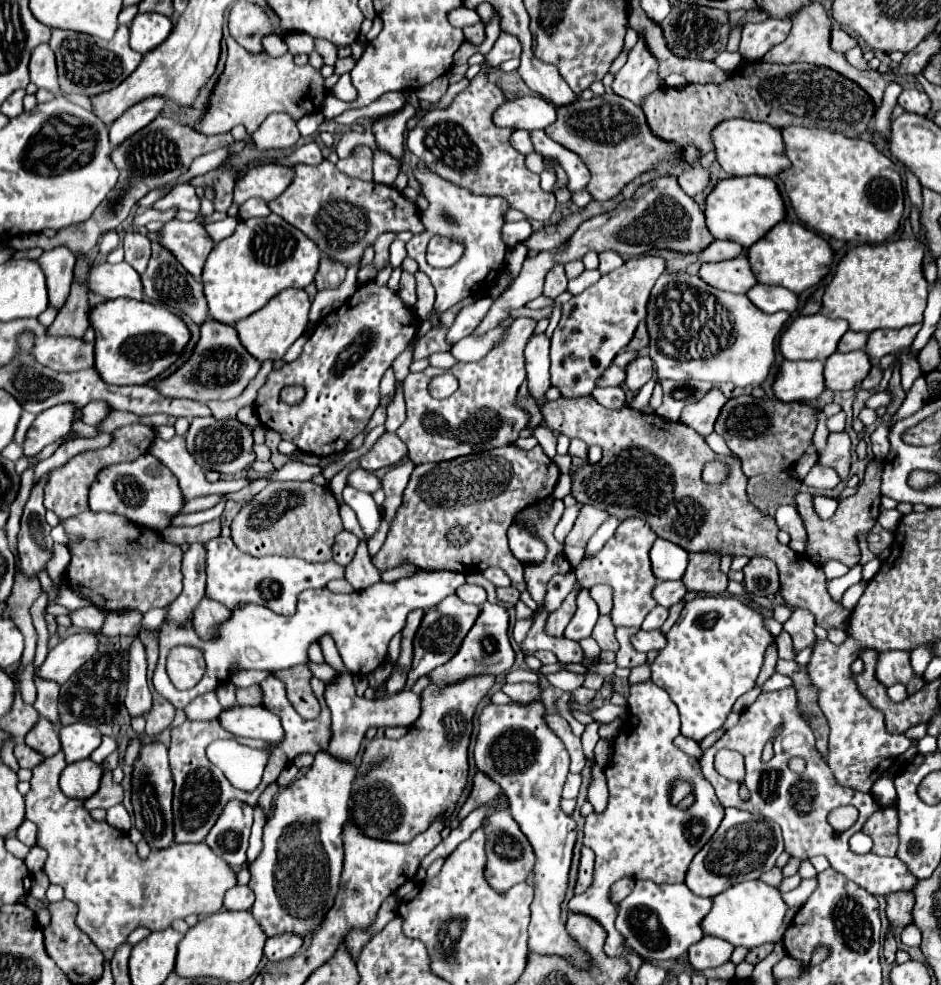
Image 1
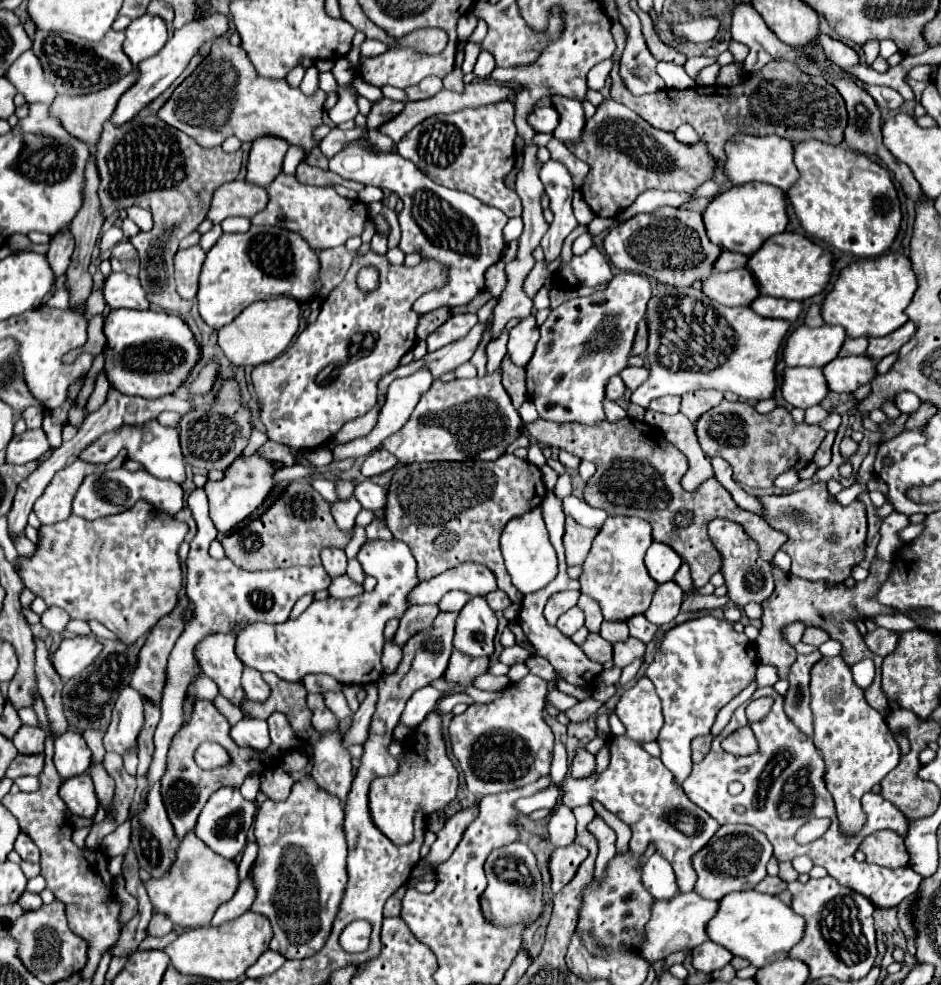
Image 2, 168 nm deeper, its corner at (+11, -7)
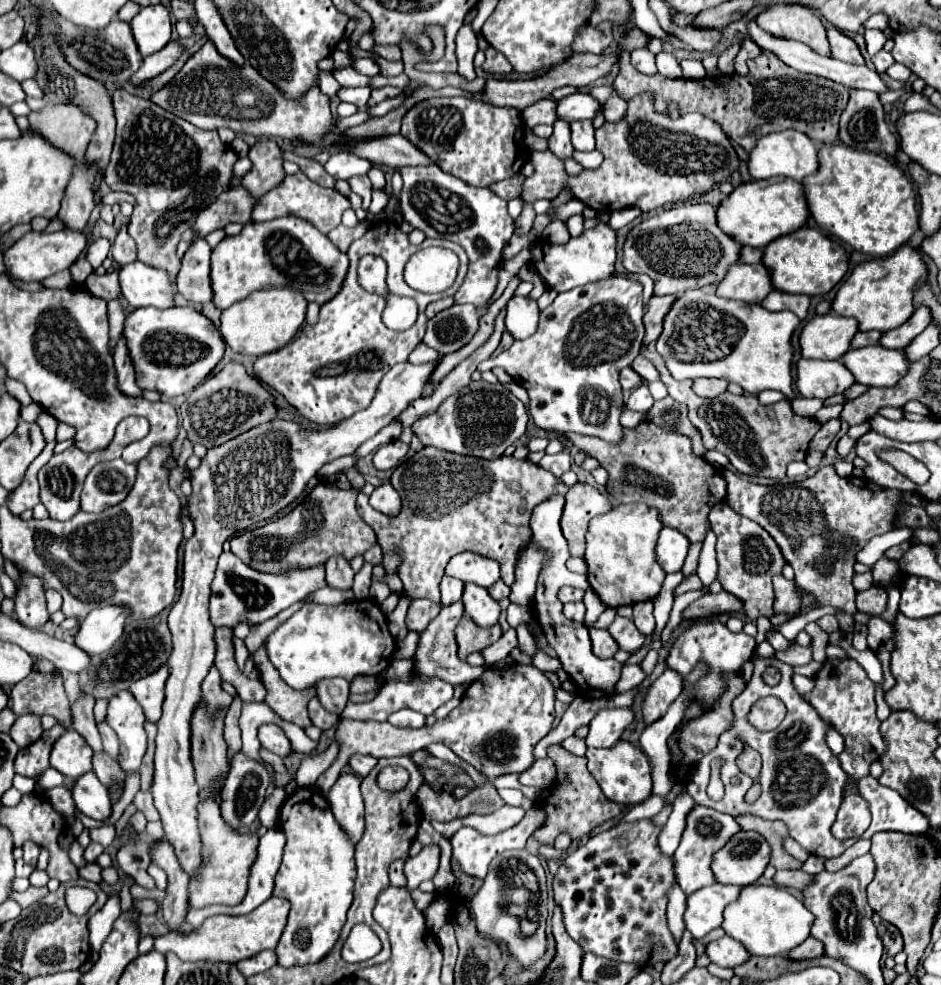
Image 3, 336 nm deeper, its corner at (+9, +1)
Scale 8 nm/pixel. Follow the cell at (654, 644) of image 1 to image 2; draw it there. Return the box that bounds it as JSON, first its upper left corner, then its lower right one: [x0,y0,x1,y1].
[614,638,646,668]

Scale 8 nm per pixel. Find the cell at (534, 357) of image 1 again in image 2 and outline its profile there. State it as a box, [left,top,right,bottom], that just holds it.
[508,314,540,366]

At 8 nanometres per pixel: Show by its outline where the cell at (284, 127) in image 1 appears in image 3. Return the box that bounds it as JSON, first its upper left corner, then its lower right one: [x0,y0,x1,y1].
[242,138,284,198]

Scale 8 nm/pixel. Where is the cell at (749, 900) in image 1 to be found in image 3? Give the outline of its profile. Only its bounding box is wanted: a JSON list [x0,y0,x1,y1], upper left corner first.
[722,884,814,956]

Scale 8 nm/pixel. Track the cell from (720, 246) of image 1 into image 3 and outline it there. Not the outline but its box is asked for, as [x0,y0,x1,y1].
[740,246,762,262]

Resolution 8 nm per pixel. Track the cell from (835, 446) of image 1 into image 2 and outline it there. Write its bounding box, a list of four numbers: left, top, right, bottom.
[814,432,836,468]

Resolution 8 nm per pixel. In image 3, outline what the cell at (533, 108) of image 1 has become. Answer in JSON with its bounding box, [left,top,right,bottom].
[556,92,602,122]

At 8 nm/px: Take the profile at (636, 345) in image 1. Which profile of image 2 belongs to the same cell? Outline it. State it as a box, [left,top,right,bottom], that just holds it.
[632,320,648,354]

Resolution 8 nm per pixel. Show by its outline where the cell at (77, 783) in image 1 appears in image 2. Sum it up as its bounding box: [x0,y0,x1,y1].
[60,772,98,818]

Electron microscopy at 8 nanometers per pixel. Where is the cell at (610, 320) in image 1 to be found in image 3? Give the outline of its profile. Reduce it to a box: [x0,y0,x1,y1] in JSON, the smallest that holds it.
[477,278,644,442]

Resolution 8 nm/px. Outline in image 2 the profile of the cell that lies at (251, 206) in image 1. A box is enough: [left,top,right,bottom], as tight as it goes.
[222,218,250,234]

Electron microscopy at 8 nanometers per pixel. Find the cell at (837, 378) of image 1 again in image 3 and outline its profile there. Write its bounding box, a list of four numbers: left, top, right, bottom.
[842,346,908,386]

